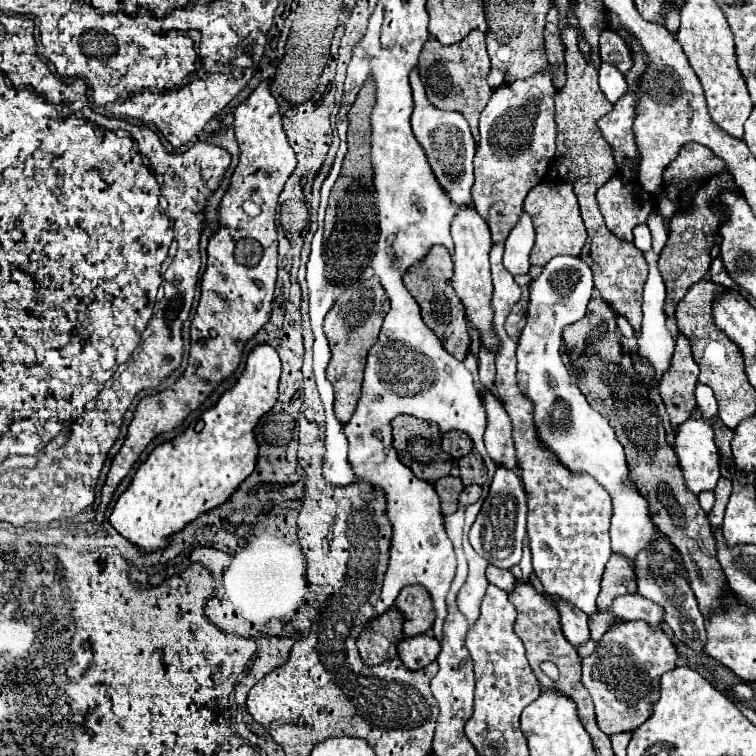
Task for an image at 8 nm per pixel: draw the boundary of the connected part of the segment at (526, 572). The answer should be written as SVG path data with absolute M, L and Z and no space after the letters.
M527 540L523 544L523 558L519 562L519 568L521 568L521 582L529 584L531 582L531 574L533 574L533 566L531 566L531 552L529 552L529 542Z

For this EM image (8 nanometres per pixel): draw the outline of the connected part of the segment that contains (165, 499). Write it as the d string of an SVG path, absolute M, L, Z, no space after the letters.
M259 344L257 348L253 348L237 384L231 390L227 390L213 408L203 412L201 416L203 430L195 432L195 428L189 426L189 430L185 430L181 436L173 438L171 442L165 442L163 446L157 446L147 456L147 460L137 468L129 488L119 496L109 516L111 526L131 544L135 544L141 552L151 554L157 550L165 550L169 546L169 538L181 532L199 514L225 504L231 498L231 494L239 488L239 484L255 470L257 464L255 426L259 418L267 414L277 402L279 374L281 374L281 360L277 350L273 350L269 344Z

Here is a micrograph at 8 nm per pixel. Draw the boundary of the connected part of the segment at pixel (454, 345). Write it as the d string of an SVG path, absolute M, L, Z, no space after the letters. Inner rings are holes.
M435 246L423 262L413 266L405 274L405 286L413 294L417 304L421 306L423 322L441 340L443 348L451 356L455 356L457 360L465 360L465 356L469 352L471 338L469 338L469 326L467 326L467 318L465 318L465 312L463 312L463 304L459 302L459 298L457 298L457 294L455 294L455 290L449 282L451 276L453 276L453 262L451 262L449 252L443 246ZM435 272L441 272L441 276L435 276Z

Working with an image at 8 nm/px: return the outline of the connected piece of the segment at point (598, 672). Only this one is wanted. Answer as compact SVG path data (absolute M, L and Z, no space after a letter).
M641 620L611 626L597 644L597 650L581 660L583 684L593 696L597 726L607 736L639 728L649 714L653 714L653 702L657 702L661 690L661 674L673 670L677 666L675 662L677 650L665 630L657 630L657 626L649 626Z

